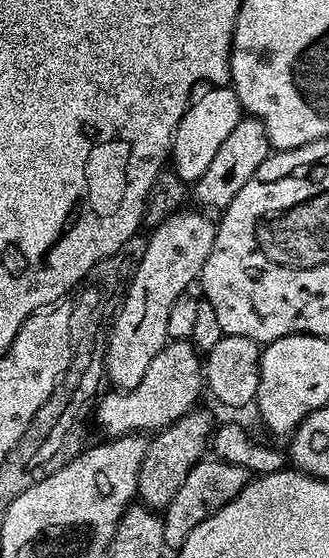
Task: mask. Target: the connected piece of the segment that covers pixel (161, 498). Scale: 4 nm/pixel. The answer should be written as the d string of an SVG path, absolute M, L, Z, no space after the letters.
M193 409L178 422L155 432L147 440L148 448L138 469L138 485L134 488L139 502L144 507L160 513L170 505L174 493L182 489L182 481L186 481L186 473L190 473L192 466L205 458L213 431L214 423L211 423L200 409Z

